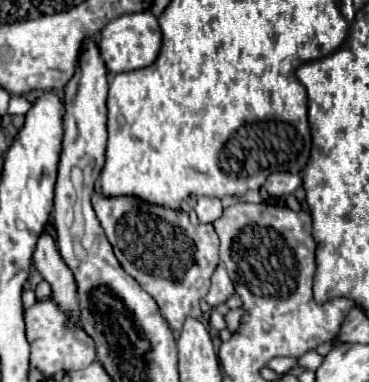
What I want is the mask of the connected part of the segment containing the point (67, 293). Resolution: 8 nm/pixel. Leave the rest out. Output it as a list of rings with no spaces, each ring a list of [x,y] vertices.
[[[52,226],[44,228],[44,234],[38,238],[38,246],[34,250],[34,264],[42,278],[50,282],[52,296],[56,304],[66,310],[72,320],[78,318],[78,298],[76,298],[76,282],[72,270],[68,270],[66,262],[62,260],[56,238],[52,236]]]

